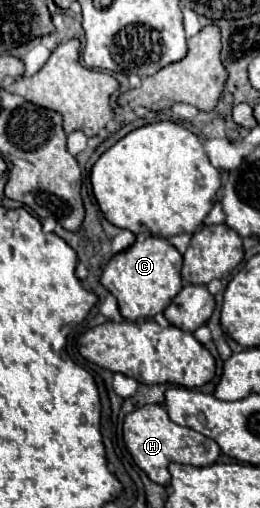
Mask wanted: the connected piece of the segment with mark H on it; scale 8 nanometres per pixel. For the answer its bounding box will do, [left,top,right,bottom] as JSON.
[124,405,220,485]

